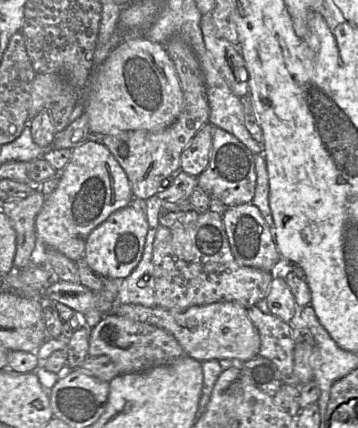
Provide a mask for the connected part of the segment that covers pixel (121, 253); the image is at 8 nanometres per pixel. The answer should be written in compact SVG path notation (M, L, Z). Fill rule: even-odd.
M129 204L114 211L90 233L84 250L84 260L95 273L103 277L124 279L139 264L144 252L147 233L147 213Z

